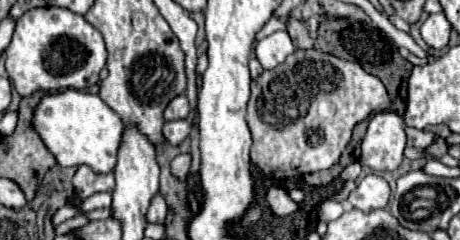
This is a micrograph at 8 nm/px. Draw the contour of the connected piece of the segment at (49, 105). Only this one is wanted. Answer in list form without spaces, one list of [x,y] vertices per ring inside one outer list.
[[[64,90],[44,96],[34,112],[34,128],[60,166],[88,164],[96,174],[114,172],[116,154],[124,136],[124,122],[98,94]]]

